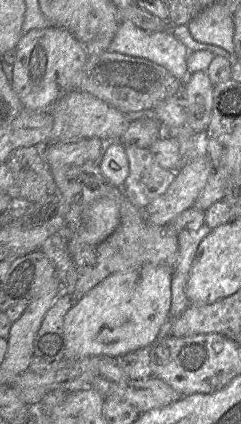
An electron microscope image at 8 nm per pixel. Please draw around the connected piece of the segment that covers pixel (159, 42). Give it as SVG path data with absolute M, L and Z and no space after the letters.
M121 20L108 50L146 58L165 67L183 82L188 78L187 57L191 51L172 34L171 30L148 32L131 21Z

